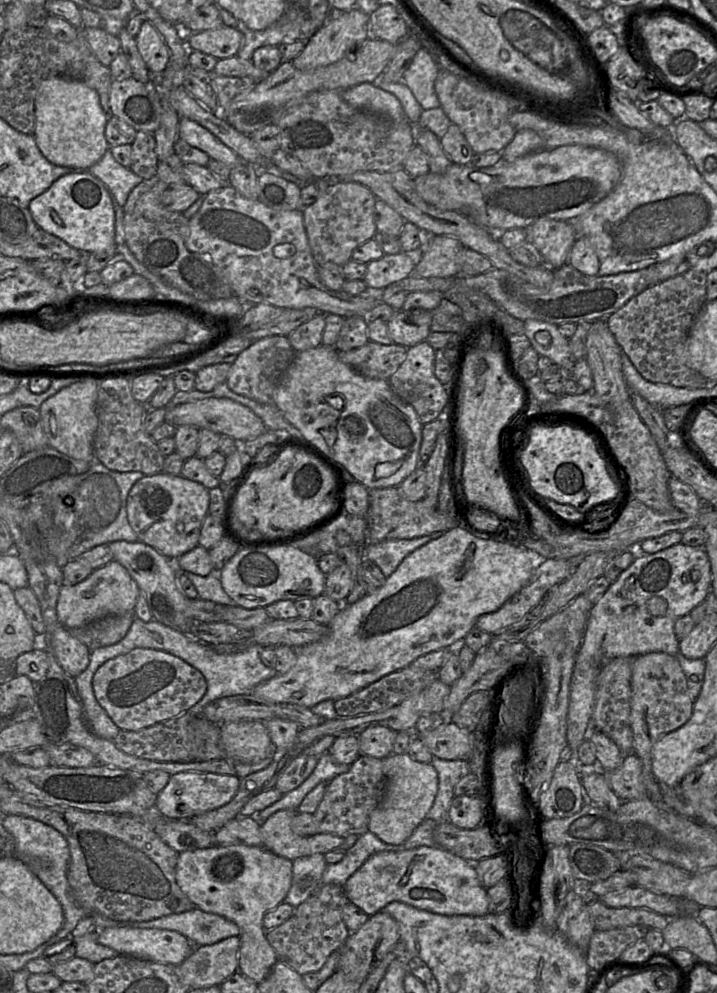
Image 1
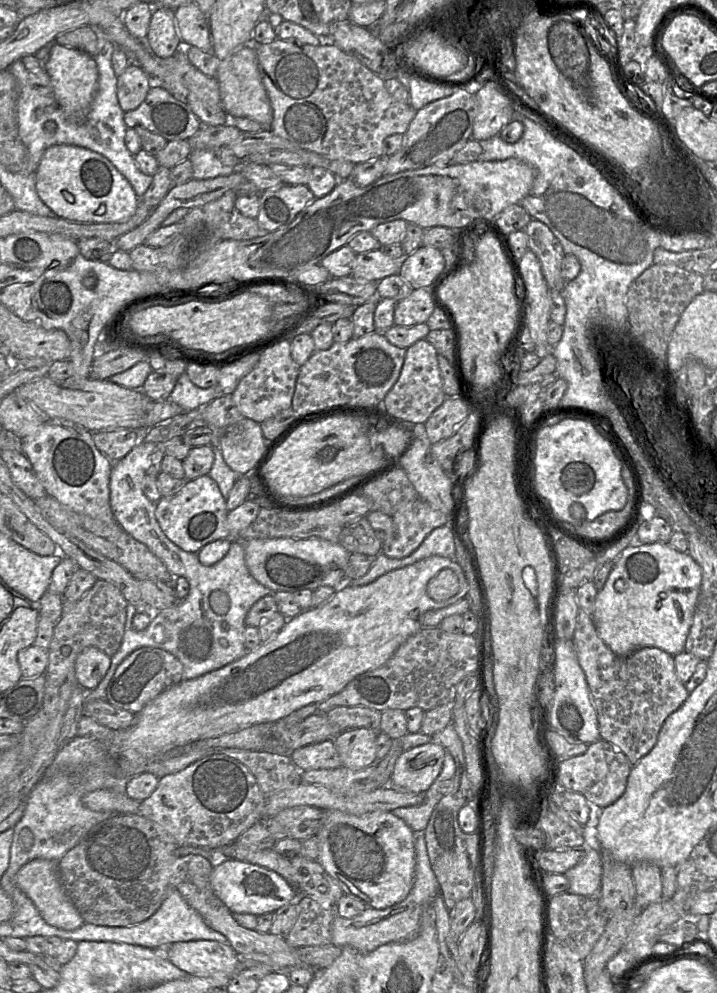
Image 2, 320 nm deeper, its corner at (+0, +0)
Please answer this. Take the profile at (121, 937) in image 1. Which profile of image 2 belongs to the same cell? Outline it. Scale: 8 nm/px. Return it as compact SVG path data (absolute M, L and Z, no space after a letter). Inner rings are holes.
M196 940L168 945L166 957L187 975L209 977L216 973L234 975L240 956L227 942Z

